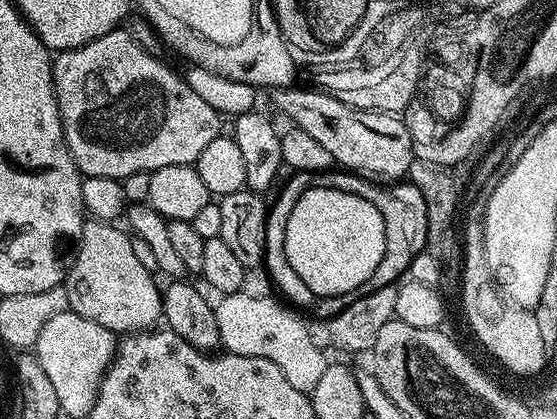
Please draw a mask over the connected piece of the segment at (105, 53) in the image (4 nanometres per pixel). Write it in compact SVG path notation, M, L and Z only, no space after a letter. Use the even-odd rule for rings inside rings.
M125 27L112 29L107 35L103 35L99 39L95 39L91 43L87 43L78 49L60 50L60 52L53 57L53 86L55 87L59 115L63 123L65 142L71 151L71 155L75 159L77 170L85 177L103 175L104 177L123 179L127 175L135 175L136 173L150 174L153 170L159 167L167 167L168 165L193 165L199 159L199 155L203 155L203 147L207 147L207 143L211 143L211 139L215 139L222 132L222 118L200 95L195 95L195 91L191 91L191 87L185 81L184 76L182 76L180 72L176 73L171 66L164 65L159 58L152 57L152 55L125 30Z

